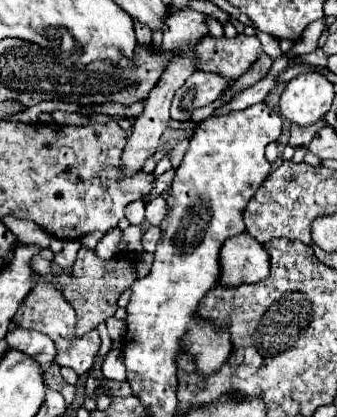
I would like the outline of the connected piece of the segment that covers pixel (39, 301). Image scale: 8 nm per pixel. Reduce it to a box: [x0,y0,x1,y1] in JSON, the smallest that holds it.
[24,275,100,375]

